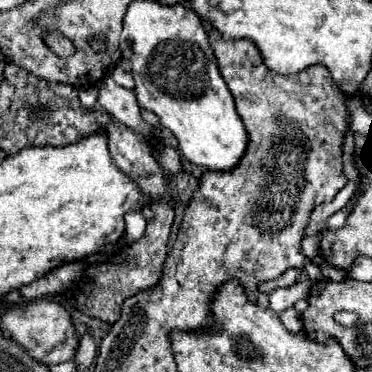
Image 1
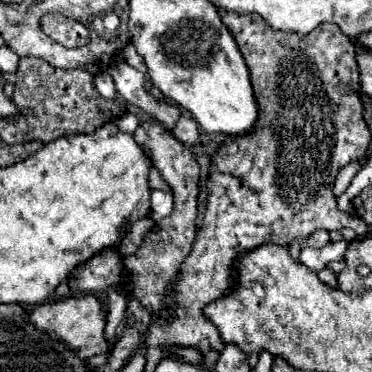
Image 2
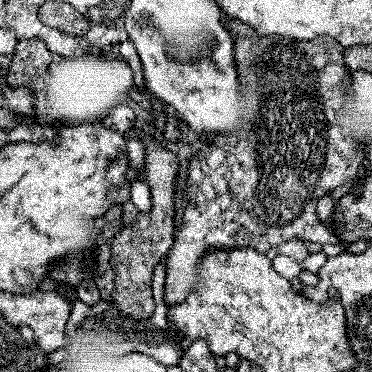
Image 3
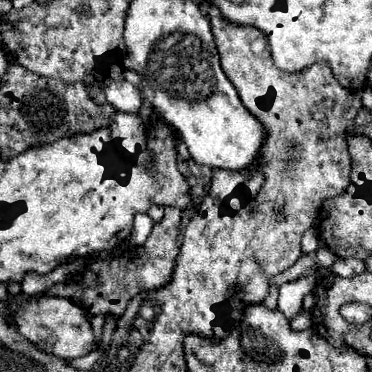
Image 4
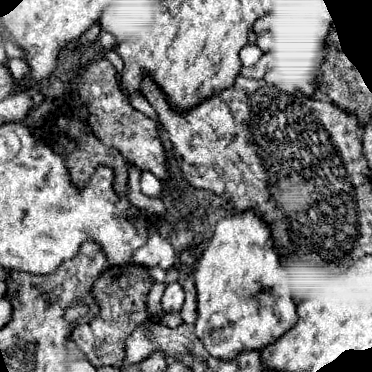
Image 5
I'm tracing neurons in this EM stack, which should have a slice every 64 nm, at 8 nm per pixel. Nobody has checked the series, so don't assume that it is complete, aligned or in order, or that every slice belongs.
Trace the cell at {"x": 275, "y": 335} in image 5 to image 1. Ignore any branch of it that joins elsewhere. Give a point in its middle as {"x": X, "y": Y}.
{"x": 166, "y": 48}

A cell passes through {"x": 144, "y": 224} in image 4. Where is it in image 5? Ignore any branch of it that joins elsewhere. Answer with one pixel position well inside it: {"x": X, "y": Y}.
{"x": 150, "y": 185}

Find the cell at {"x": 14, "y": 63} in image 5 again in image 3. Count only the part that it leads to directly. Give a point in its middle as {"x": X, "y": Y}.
{"x": 80, "y": 312}

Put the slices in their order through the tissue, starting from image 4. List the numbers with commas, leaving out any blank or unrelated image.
4, 1, 2, 3, 5

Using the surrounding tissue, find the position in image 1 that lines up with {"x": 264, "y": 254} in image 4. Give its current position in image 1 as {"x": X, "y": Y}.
{"x": 258, "y": 261}

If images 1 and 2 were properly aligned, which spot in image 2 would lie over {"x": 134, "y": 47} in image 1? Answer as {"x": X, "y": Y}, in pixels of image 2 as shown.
{"x": 143, "y": 29}

